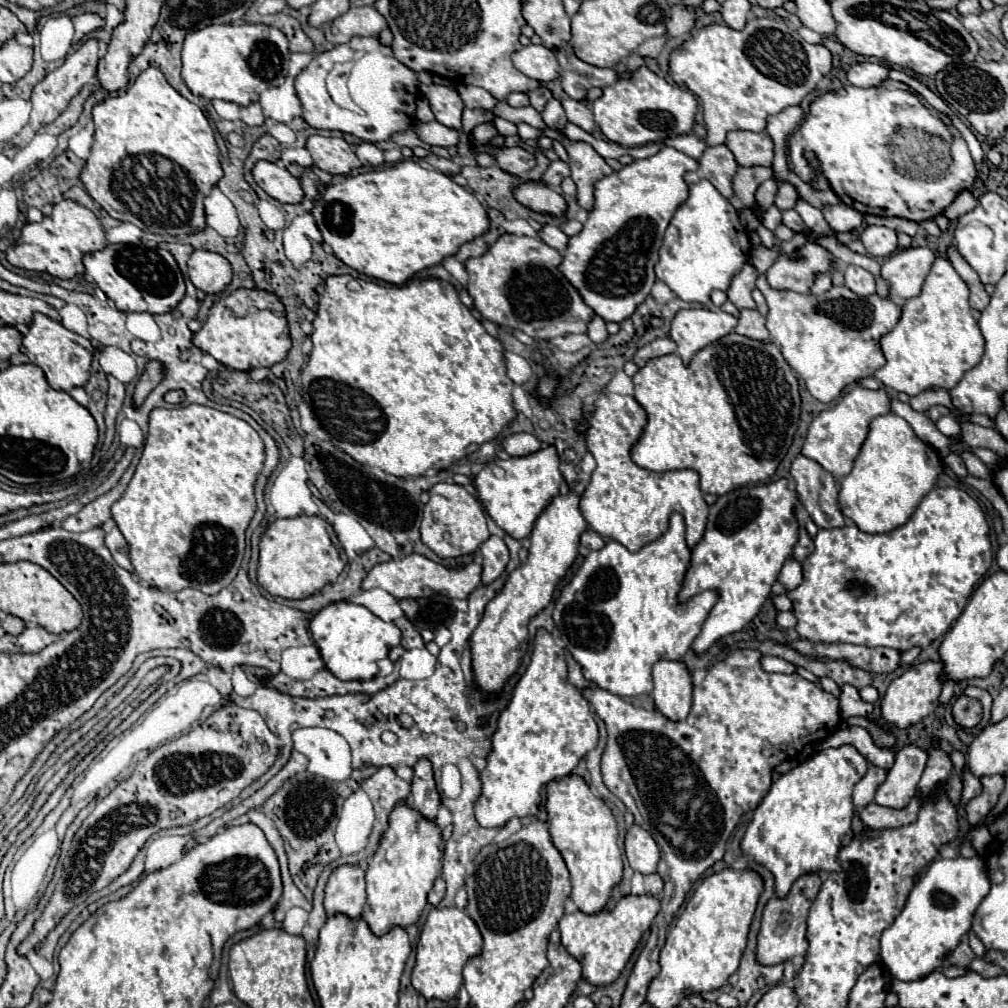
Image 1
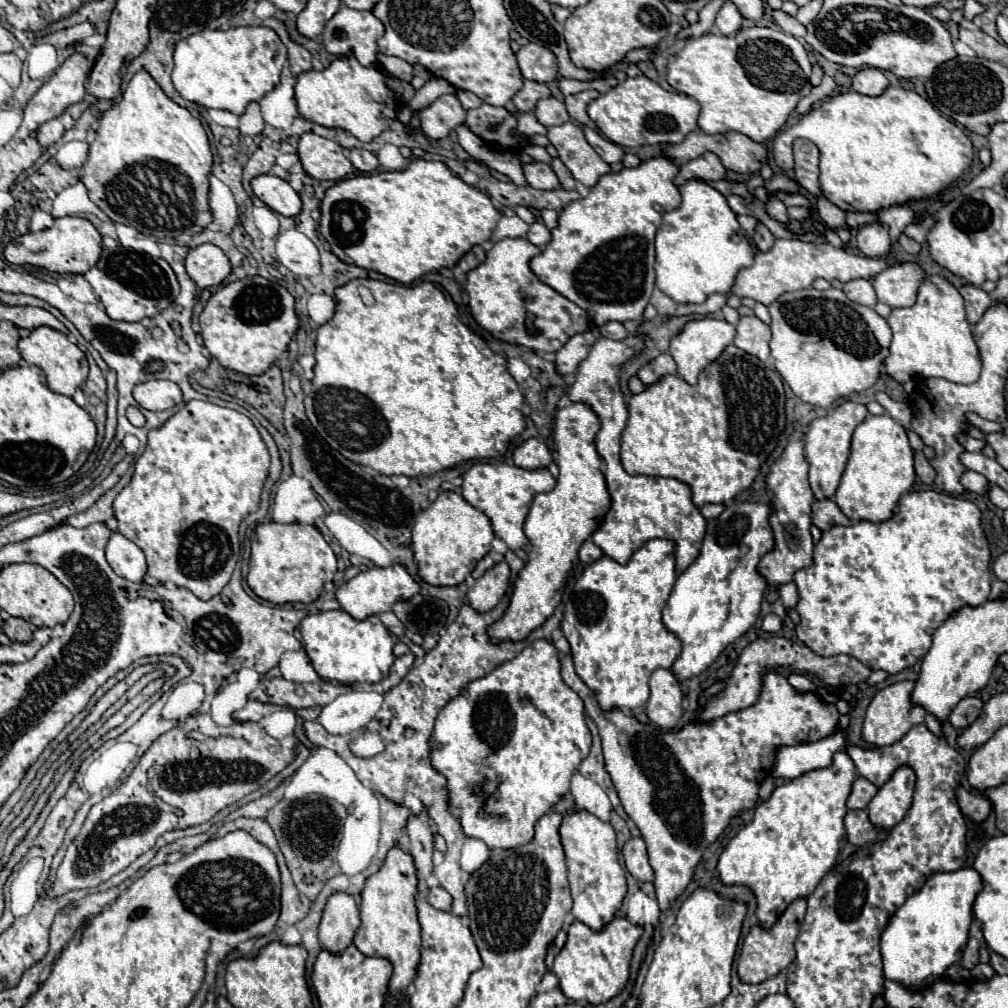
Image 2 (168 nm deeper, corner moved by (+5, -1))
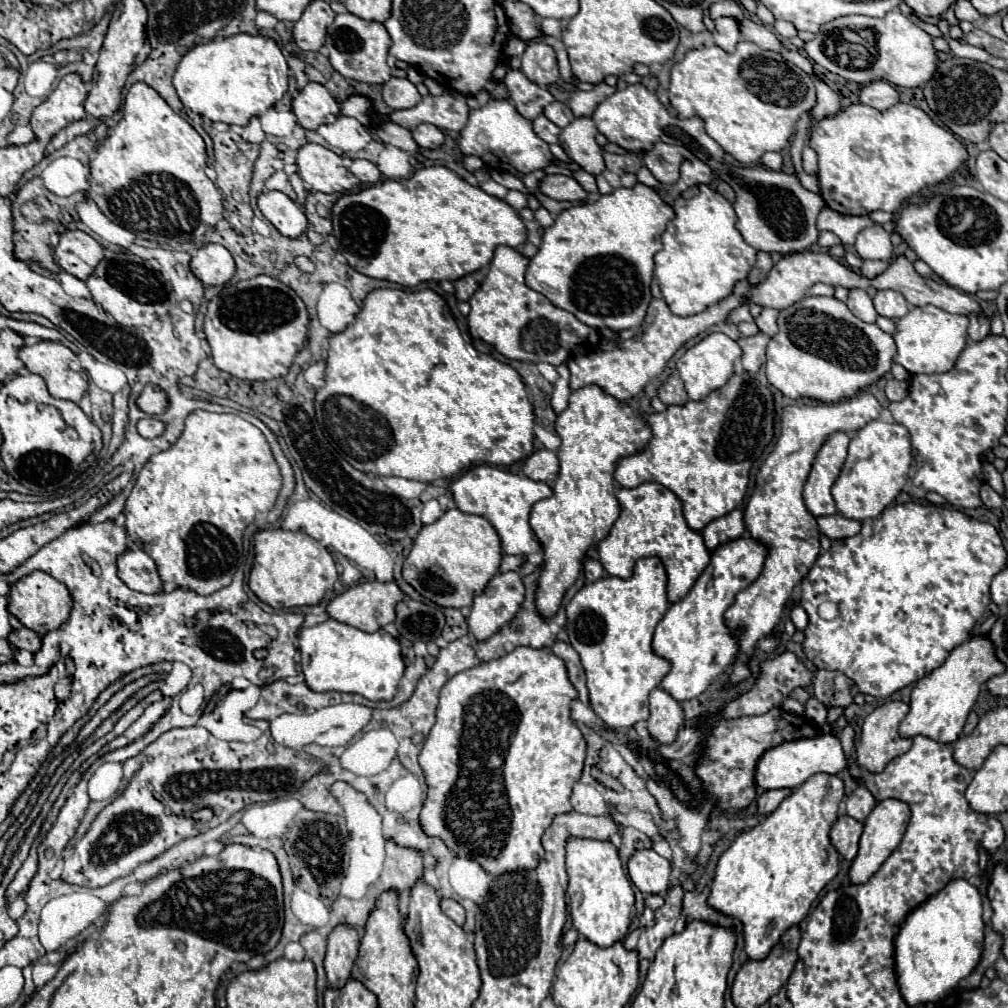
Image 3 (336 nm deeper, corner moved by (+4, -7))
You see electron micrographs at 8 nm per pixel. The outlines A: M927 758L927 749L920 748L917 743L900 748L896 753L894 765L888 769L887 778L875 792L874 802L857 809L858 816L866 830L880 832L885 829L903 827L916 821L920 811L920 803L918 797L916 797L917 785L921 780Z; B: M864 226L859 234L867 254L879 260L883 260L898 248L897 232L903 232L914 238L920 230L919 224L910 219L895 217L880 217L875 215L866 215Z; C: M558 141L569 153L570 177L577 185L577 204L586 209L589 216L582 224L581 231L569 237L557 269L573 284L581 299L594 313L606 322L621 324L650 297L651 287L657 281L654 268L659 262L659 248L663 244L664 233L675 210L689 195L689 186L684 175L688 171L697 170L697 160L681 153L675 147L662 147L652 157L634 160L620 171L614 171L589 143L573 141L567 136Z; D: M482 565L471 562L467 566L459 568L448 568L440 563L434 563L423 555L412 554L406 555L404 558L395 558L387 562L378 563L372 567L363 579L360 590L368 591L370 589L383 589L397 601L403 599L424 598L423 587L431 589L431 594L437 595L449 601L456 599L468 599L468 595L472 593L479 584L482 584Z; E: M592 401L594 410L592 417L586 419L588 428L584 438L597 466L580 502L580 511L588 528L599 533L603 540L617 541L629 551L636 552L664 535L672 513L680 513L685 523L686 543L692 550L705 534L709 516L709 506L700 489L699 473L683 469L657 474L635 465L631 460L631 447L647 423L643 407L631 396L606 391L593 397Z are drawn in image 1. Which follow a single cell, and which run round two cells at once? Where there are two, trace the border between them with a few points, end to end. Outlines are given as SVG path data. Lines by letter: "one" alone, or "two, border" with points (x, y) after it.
A: two, border (915, 795), (903, 808), (890, 808), (874, 802)
B: two, border (865, 225), (888, 226), (896, 232)
C: two, border (613, 172), (599, 178), (593, 184), (593, 204), (589, 211)
D: one
E: one

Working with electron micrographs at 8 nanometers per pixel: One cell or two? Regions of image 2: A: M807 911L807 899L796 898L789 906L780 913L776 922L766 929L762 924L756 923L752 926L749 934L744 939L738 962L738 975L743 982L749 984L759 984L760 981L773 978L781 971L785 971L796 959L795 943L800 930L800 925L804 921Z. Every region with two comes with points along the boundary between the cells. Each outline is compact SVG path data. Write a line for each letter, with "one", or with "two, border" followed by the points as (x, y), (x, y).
A: one

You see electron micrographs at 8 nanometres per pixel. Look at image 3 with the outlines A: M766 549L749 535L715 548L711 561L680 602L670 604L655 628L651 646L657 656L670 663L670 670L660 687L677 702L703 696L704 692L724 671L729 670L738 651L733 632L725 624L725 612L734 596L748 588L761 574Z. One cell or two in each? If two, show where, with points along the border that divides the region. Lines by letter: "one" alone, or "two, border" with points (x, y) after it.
A: one

